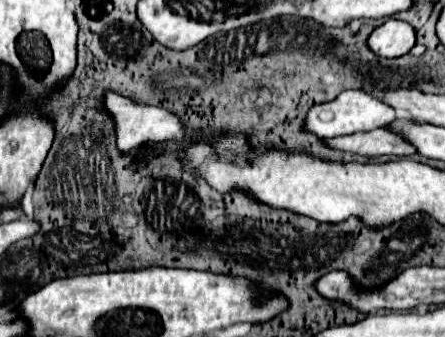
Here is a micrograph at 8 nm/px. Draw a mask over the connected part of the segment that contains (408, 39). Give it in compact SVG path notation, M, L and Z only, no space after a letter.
M389 19L369 37L369 49L379 57L401 57L415 45L415 29L399 19Z

